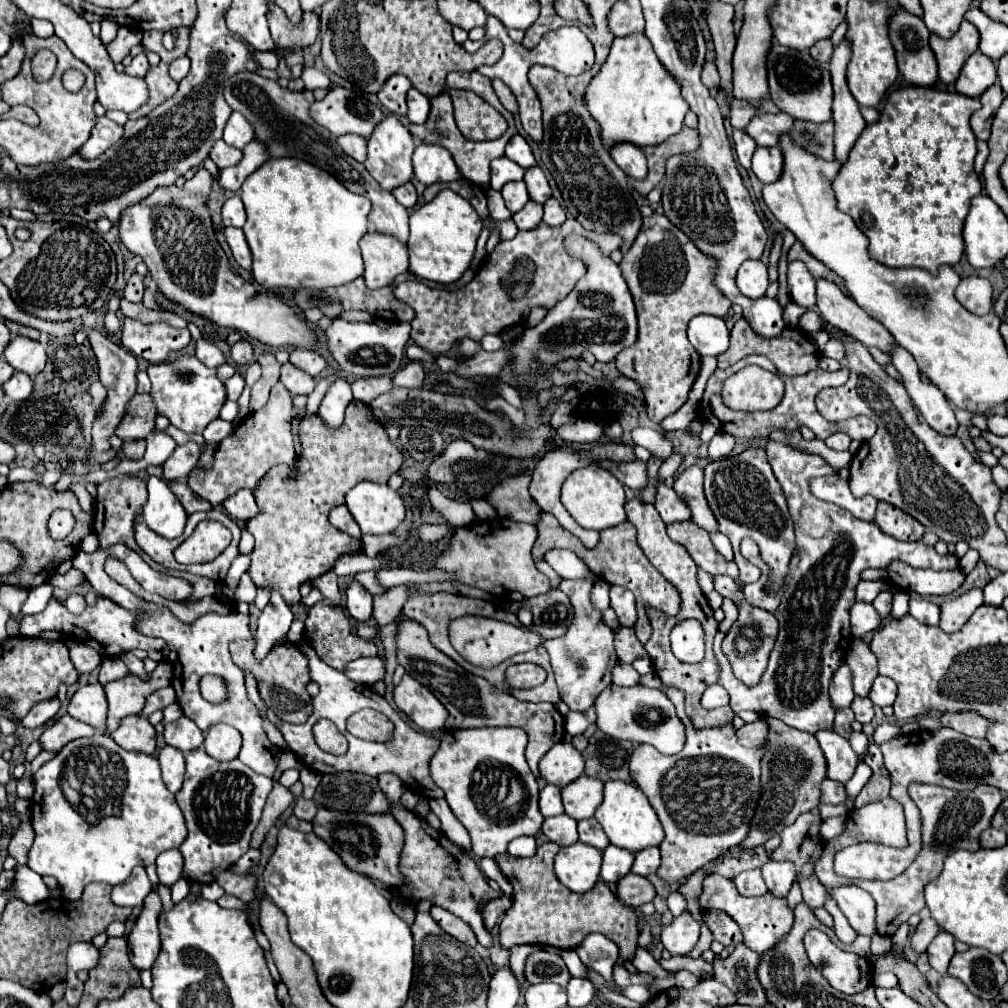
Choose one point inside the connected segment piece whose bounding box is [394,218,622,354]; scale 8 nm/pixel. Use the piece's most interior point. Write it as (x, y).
(533, 269)

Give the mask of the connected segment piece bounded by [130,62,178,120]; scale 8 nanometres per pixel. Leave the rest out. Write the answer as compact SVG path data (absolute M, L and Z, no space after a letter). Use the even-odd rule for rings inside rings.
M164 62L156 64L156 66L150 66L148 74L144 76L144 80L146 80L146 84L150 88L150 98L148 98L148 102L144 106L140 106L140 110L130 114L132 120L150 114L158 104L162 104L164 100L172 98L176 94L176 90L178 90L178 84L168 74L168 64L164 64Z

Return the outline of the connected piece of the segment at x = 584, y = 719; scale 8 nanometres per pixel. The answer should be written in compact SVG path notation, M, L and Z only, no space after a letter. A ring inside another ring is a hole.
M589 708L583 716L577 716L575 712L569 711L568 716L565 716L565 729L568 734L575 736L582 734L595 721L594 708Z

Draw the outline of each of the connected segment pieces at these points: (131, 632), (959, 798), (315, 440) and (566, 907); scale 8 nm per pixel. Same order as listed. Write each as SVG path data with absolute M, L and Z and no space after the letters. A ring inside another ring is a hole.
M52 598L48 602L48 608L42 612L42 628L40 628L40 614L36 614L34 618L24 618L20 622L20 632L24 636L38 636L38 632L56 630L56 632L66 634L68 638L78 638L80 642L96 638L102 646L106 646L106 648L110 646L110 650L100 650L102 654L116 654L116 656L120 656L120 654L126 654L126 652L130 652L134 648L140 648L140 650L146 650L148 654L150 652L162 652L162 658L166 658L166 642L158 640L158 638L146 638L146 636L140 636L140 634L136 636L134 620L136 620L136 616L132 612L120 608L112 600L98 598L94 606L86 606L86 610L76 616L60 600Z
M910 784L908 796L918 806L922 816L922 850L914 858L914 862L890 882L854 882L856 886L864 888L876 900L876 928L878 934L892 936L896 934L898 926L908 922L912 914L918 914L924 904L924 886L936 880L942 872L942 862L954 850L978 850L980 848L980 834L990 828L990 820L996 808L1002 802L1000 790L992 786L978 786L976 790L956 792L942 786L932 784Z
M362 402L348 404L344 422L336 430L328 430L316 414L304 416L298 436L302 452L296 464L276 464L264 474L258 488L254 488L260 514L246 522L246 530L256 538L248 574L254 584L280 590L286 602L300 600L298 588L302 582L326 574L342 556L362 552L362 542L336 530L328 522L328 512L344 504L346 492L358 482L372 480L386 484L404 462L404 454L390 442L386 430L372 420L368 406Z
M546 842L532 858L514 858L510 854L496 858L502 874L514 886L514 904L500 924L502 948L512 948L514 944L546 944L562 950L574 950L580 946L584 936L600 932L620 946L620 956L624 960L632 960L640 934L636 912L624 906L606 882L598 882L584 894L562 886L554 874L554 856L558 850L560 846Z

